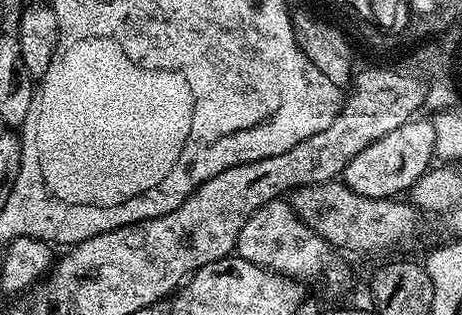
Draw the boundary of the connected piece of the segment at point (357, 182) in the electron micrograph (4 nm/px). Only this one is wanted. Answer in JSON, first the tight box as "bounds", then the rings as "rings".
{"bounds":[341,116,435,198],"rings":[[[423,116],[401,124],[401,128],[393,128],[381,140],[373,140],[349,164],[345,164],[341,181],[357,196],[373,196],[374,198],[394,198],[403,196],[410,191],[411,186],[430,170],[435,158],[435,123],[423,119]]]}

